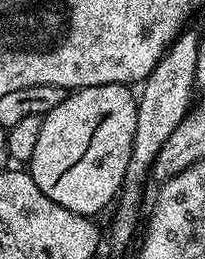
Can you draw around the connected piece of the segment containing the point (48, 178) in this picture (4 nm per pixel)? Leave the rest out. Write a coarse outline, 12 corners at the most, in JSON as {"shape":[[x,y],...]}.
{"shape":[[128,85],[66,95],[27,163],[76,213],[125,184],[137,97]]}

